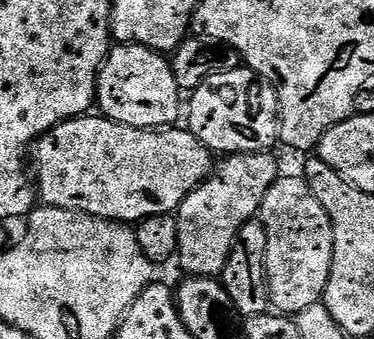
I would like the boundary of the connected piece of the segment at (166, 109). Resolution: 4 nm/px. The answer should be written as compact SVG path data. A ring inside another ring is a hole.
M118 44L110 48L97 74L95 105L115 123L140 129L163 129L178 124L177 116L183 113L183 90L177 86L172 64L162 54L142 45Z

